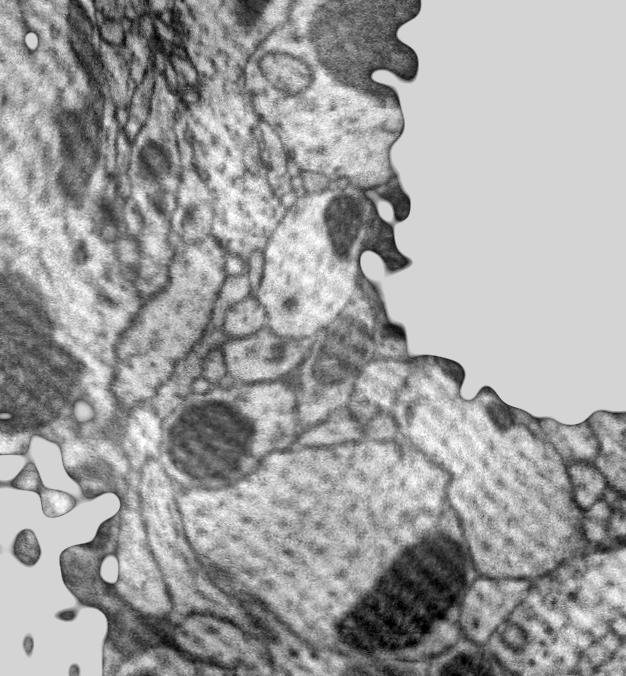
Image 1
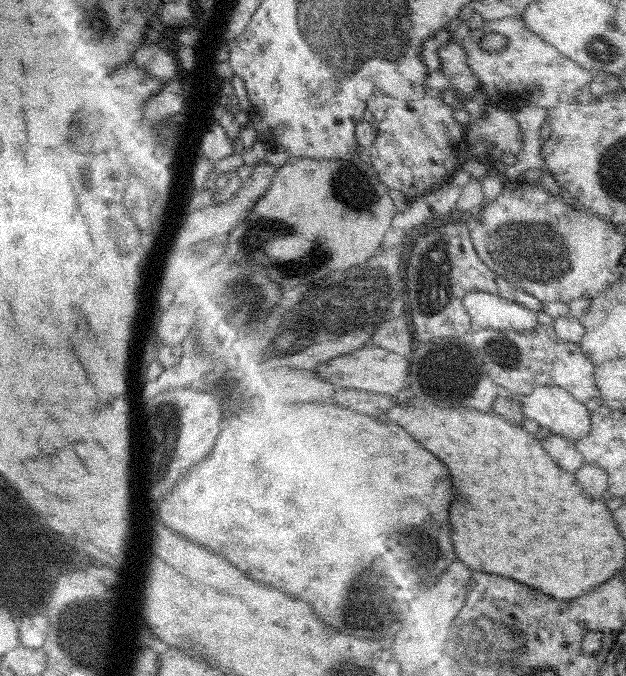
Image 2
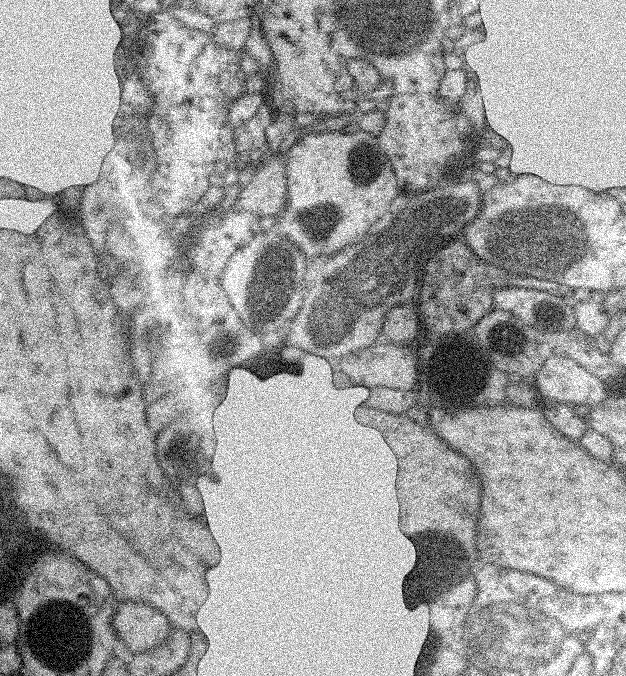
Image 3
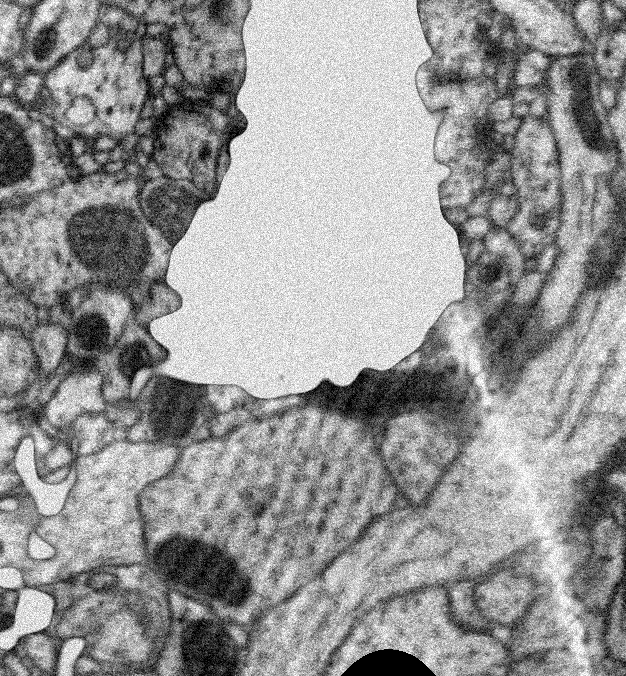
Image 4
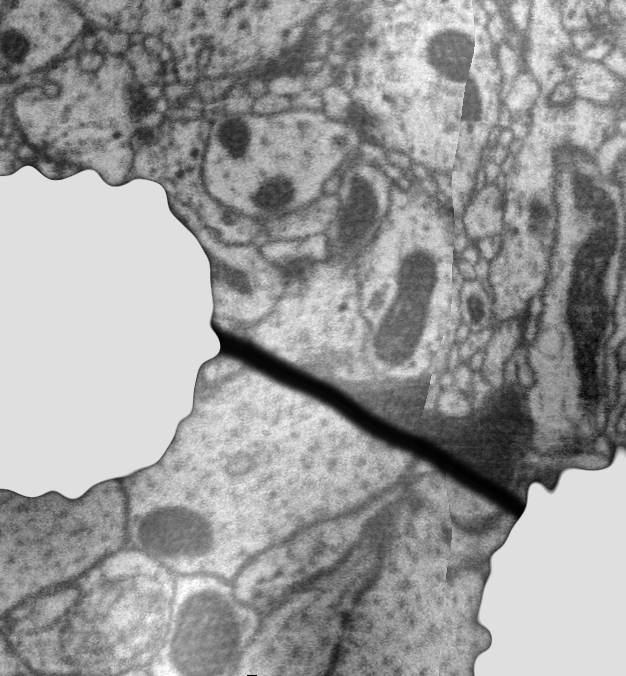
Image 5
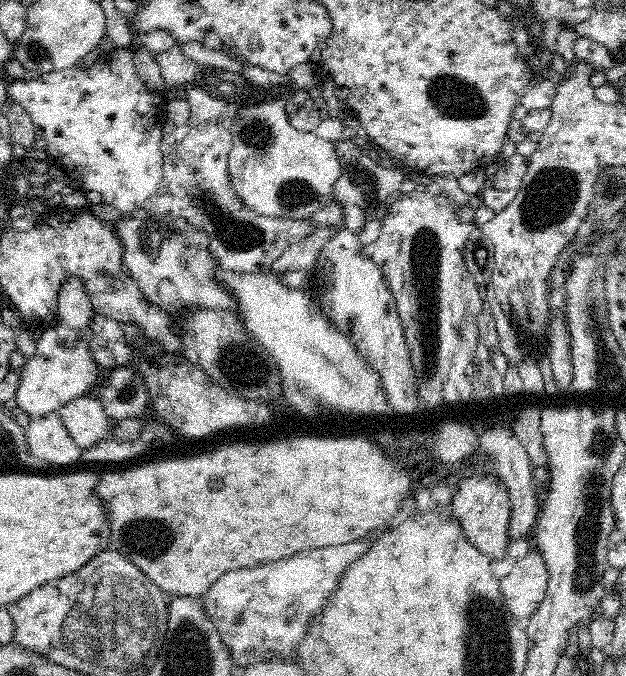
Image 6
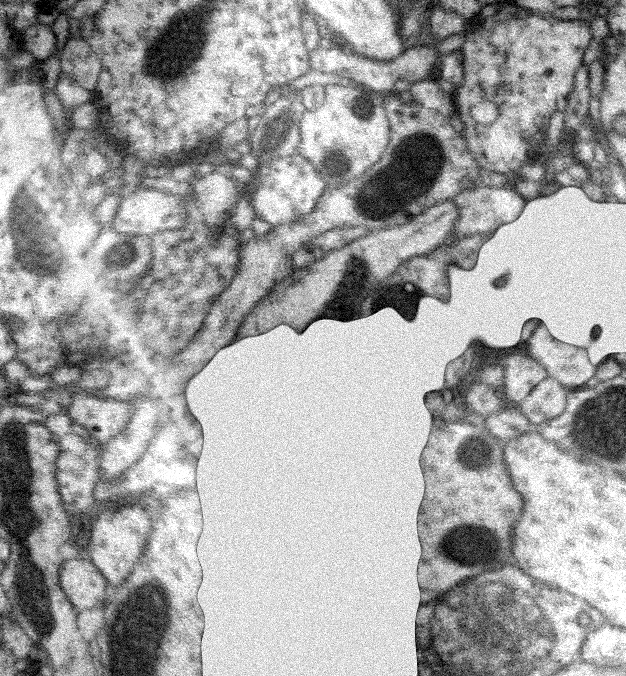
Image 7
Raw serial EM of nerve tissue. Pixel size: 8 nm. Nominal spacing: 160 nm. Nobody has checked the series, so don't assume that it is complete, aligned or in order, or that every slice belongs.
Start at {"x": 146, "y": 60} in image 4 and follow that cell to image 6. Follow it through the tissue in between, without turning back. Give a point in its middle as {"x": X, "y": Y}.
{"x": 178, "y": 70}

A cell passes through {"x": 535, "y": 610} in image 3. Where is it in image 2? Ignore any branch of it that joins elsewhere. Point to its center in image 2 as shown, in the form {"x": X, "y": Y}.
{"x": 505, "y": 622}

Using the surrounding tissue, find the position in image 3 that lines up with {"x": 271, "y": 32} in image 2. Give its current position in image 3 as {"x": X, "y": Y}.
{"x": 291, "y": 26}

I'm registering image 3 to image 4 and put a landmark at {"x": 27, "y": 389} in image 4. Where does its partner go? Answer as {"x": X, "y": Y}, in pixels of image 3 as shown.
{"x": 621, "y": 364}

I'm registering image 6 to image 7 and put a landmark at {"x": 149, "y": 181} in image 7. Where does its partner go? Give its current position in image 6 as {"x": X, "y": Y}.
{"x": 465, "y": 189}

